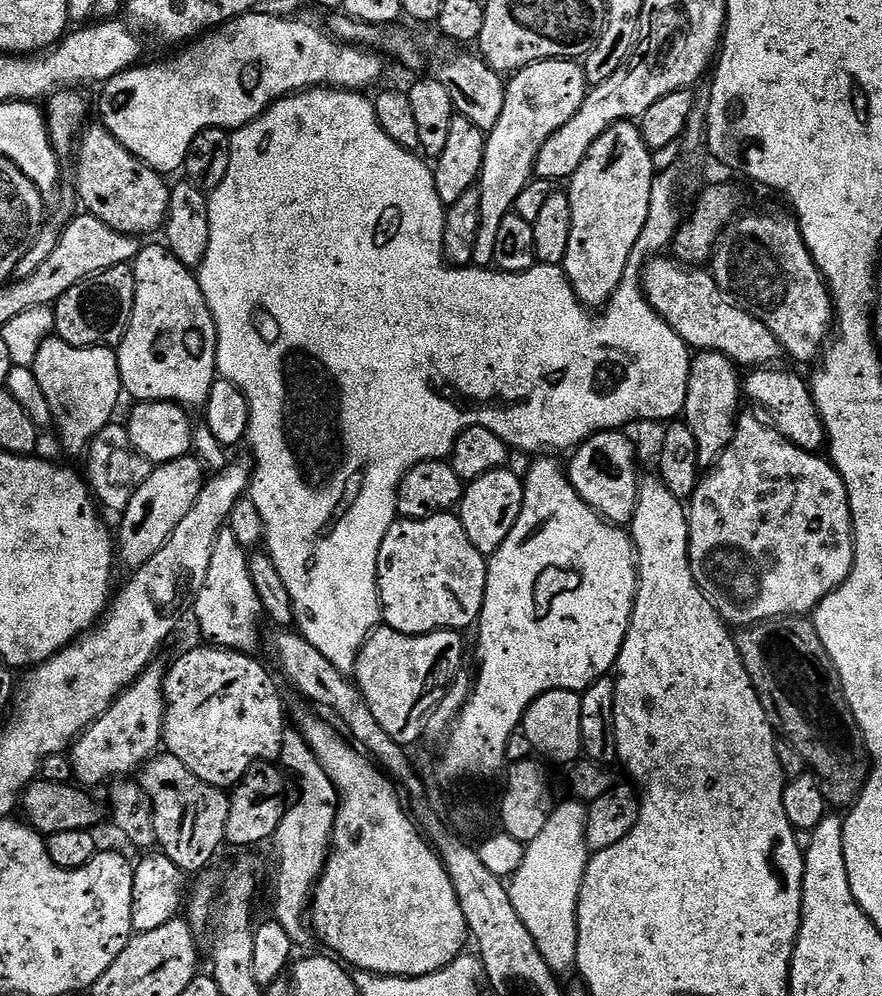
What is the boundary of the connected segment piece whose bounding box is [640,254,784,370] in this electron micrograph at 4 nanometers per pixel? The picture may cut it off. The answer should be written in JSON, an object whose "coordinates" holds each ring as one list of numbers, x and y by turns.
{"coordinates":[[656,254,644,261,644,268,640,272,640,287,644,289,644,298,648,305,676,331,678,338,682,338,689,349,696,352,717,352,730,358,733,364,744,370,775,365,772,363,784,356,784,348,778,342,778,338,774,338,770,329,762,326,762,322,758,322,754,314,737,306,725,296,711,271,697,270,675,258,667,260,666,257,664,254]]}

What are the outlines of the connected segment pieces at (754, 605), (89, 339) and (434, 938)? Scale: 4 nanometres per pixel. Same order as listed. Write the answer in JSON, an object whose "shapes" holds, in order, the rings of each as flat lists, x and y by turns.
{"shapes":[[[744,414,737,419,736,433,730,446,726,446,726,450,717,458,716,463,699,477,696,489,687,501,686,511,688,513,688,557,694,578,702,594,706,594,710,606,714,606,714,610,723,618,725,624,735,626,737,629,779,617,803,617,805,614,815,613,822,598,826,598,834,589,842,586,842,582,846,582,852,569,856,541,852,534,852,511,848,505,848,491,842,478,823,455,794,446,771,423,763,424,756,416]],[[132,264,114,266,105,272,94,274,66,290,62,298,56,301,54,311,56,314,55,335,61,340,70,342,70,346,79,348,106,348,115,349,120,341,124,339,128,323,134,310,134,298,136,297,136,274]],[[304,716,300,720,298,731,304,737,304,741,308,743,313,758,329,776,330,782,336,788,336,795,339,796,339,807,336,810,336,821,333,824,331,851,328,854,328,860,325,862,324,871,321,873,320,879,316,881,314,899,310,904,311,931,313,933,316,931,317,938,329,948,325,949,333,957,339,958,345,965,351,966,353,969,375,973,377,976,407,976,409,978,429,976,435,972,440,972,446,966,450,966,465,951,464,943,469,943,470,940,466,914,462,914,462,906,458,902,454,882,450,882,450,874,446,874,444,863,440,861,440,855,422,835,417,821,413,817,412,821,408,817,407,810,400,805,400,800,396,797,396,792,398,793,397,785,385,776,383,771,359,747,349,743,339,731,336,733,326,721,319,720,316,716]]]}

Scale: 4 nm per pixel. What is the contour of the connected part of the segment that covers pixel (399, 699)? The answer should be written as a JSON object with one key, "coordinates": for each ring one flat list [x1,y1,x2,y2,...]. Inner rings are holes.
{"coordinates":[[378,626,369,634,358,654,354,683,366,698,374,719,394,742,412,746,426,728,420,719,440,705,452,681,457,679,456,671,464,660,464,640,460,636,463,635,456,630,411,636,387,626]]}

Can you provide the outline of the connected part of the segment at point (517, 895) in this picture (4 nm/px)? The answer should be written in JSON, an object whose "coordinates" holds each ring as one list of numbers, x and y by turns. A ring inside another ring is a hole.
{"coordinates":[[575,799,557,803,550,822,546,822,546,830,525,847,522,866,508,884,518,918,526,922,526,930,530,930,542,958,557,974,571,969,576,962,578,894,590,859,586,842,587,817,587,807]]}

